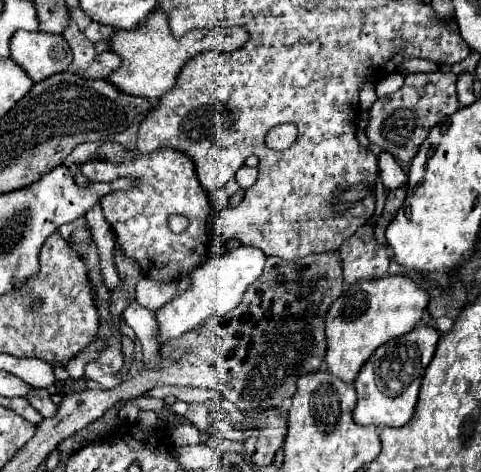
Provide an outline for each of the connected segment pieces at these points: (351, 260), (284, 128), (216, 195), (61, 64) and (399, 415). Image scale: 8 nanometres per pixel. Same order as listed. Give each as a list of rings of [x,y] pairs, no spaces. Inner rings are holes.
[[[360,226],[356,234],[340,246],[340,258],[344,266],[344,280],[350,284],[386,276],[390,264],[386,246],[374,240],[374,226]]]
[[[290,122],[274,126],[266,134],[266,144],[274,150],[286,150],[290,146],[290,142],[294,142],[294,140],[296,140],[296,126]]]
[[[220,188],[220,190],[214,190],[214,192],[210,194],[210,200],[212,200],[212,206],[214,206],[216,212],[228,208],[228,194],[226,194],[222,188]]]
[[[18,30],[10,38],[10,56],[32,78],[32,82],[64,72],[72,62],[72,50],[64,36],[42,30]]]
[[[416,326],[408,334],[388,340],[384,346],[378,346],[368,362],[360,368],[360,374],[354,380],[358,402],[352,410],[356,424],[374,424],[374,426],[404,426],[416,408],[418,390],[422,376],[434,356],[438,344],[438,332],[432,326]]]

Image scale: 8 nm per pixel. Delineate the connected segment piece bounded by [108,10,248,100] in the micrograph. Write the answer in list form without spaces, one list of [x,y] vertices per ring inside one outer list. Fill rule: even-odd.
[[[152,10],[148,22],[140,26],[140,30],[114,30],[110,38],[110,50],[120,56],[120,66],[116,72],[108,76],[118,90],[130,96],[140,96],[148,100],[158,100],[164,96],[176,82],[176,76],[188,58],[204,52],[204,50],[220,50],[232,52],[242,42],[246,42],[248,34],[242,28],[202,28],[202,30],[188,30],[182,38],[174,38],[170,34],[168,18],[162,10]]]

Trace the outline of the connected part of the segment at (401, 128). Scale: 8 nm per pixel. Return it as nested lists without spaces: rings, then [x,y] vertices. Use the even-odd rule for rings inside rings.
[[[440,70],[404,76],[402,88],[396,90],[392,98],[378,98],[370,108],[370,122],[366,128],[368,140],[392,154],[394,158],[410,162],[416,156],[420,144],[428,138],[432,126],[438,126],[458,110],[456,80],[458,76],[454,72]]]

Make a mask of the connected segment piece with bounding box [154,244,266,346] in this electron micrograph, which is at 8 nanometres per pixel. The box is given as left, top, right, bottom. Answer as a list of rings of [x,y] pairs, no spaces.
[[[244,244],[228,250],[224,256],[209,257],[202,268],[198,268],[190,274],[192,288],[154,312],[156,324],[158,324],[160,346],[166,346],[168,342],[180,338],[184,332],[196,328],[200,322],[204,322],[210,316],[226,314],[226,312],[234,310],[240,304],[246,288],[254,280],[260,278],[264,262],[266,262],[266,256],[260,248],[252,248],[252,246],[244,246]]]

